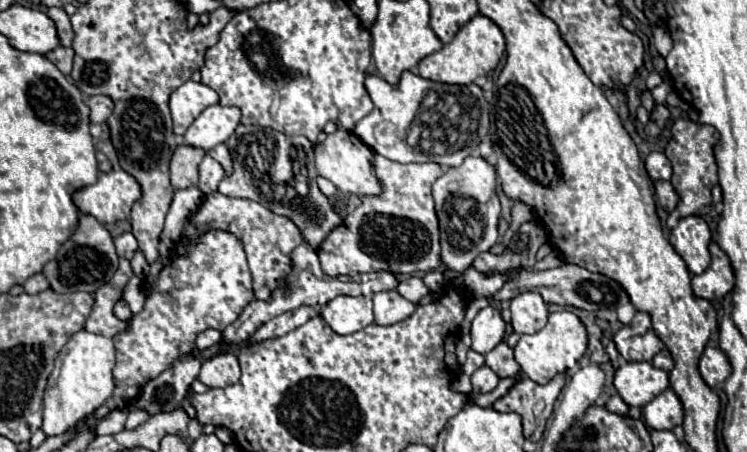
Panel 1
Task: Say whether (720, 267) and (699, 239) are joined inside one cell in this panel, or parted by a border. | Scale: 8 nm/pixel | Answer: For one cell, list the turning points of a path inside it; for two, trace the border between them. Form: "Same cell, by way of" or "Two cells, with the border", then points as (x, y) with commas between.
Two cells, with the border (692, 275), (701, 275), (710, 266), (711, 255), (709, 246), (710, 243), (713, 243), (714, 241)

